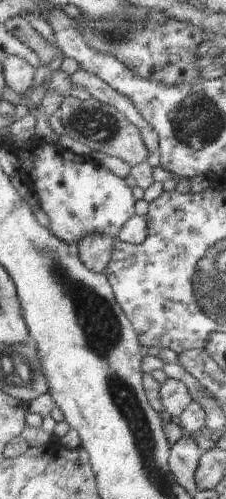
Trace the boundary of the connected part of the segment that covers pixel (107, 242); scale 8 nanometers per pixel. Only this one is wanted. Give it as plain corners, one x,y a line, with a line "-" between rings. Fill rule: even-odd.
101,233
86,235
77,247
84,264
92,271
104,274
104,270
110,265
110,259
114,255
114,243
117,239

